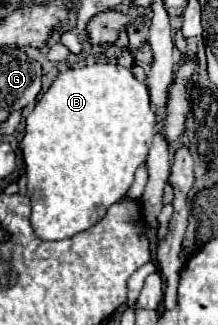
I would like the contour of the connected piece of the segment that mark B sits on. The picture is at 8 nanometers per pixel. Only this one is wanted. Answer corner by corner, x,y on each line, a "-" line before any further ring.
106,62
106,64
92,64
92,66
84,66
84,68
66,70
64,74
60,74
56,78
56,82
50,86
50,90
36,104
36,108
28,114
26,134
24,134
22,144
20,144
22,154
24,154
24,164
28,164
28,176
26,178
28,178
28,196
30,196
30,202
32,202
32,218
30,220
32,220
32,228
34,228
36,236
42,238
42,240
64,240
64,238
70,238
70,236
74,236
82,230
88,230
96,222
100,222
106,216
106,210
126,196
126,192
130,190
130,186
134,182
136,168
146,162
150,142
154,138
154,126
156,126
156,114
150,110
148,88
146,88
146,84
138,82
128,68

